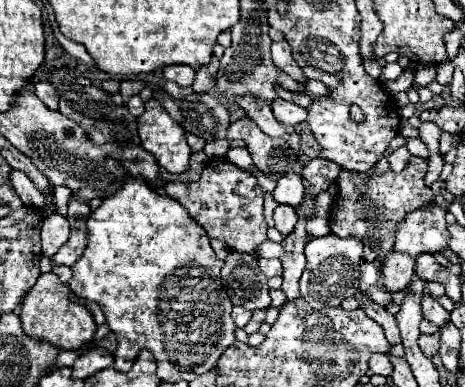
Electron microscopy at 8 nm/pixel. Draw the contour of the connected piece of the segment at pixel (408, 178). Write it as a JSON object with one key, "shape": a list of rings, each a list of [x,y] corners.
{"shape":[[[418,156],[412,158],[412,162],[402,172],[388,172],[384,176],[376,176],[372,180],[364,178],[362,174],[352,174],[348,170],[340,172],[338,176],[338,196],[336,202],[332,202],[330,208],[330,228],[336,236],[358,236],[364,242],[364,258],[360,266],[360,290],[366,292],[366,296],[380,304],[388,306],[392,304],[392,294],[384,288],[382,282],[382,262],[390,248],[394,248],[394,228],[396,224],[416,208],[422,208],[424,204],[430,204],[434,200],[432,190],[424,184],[426,176],[426,162]]]}

